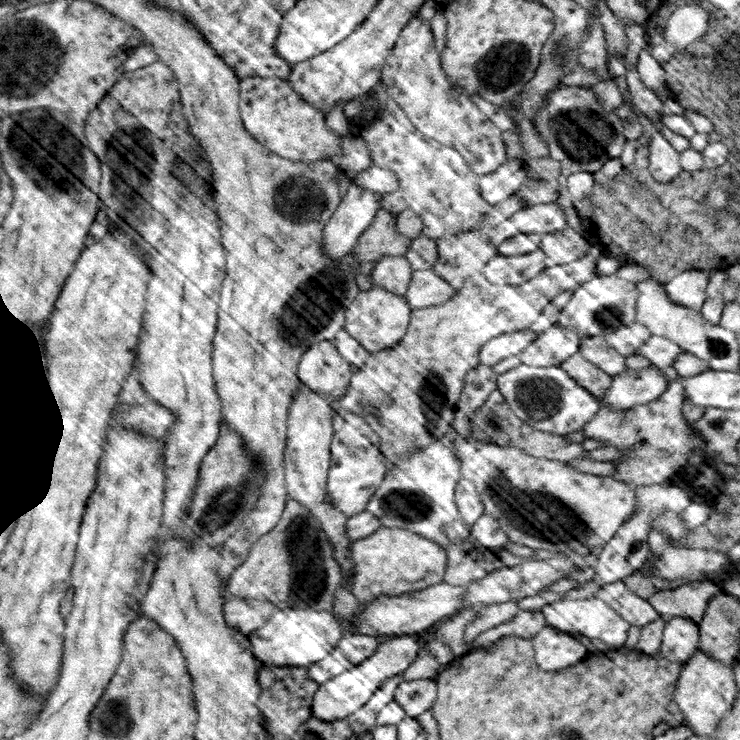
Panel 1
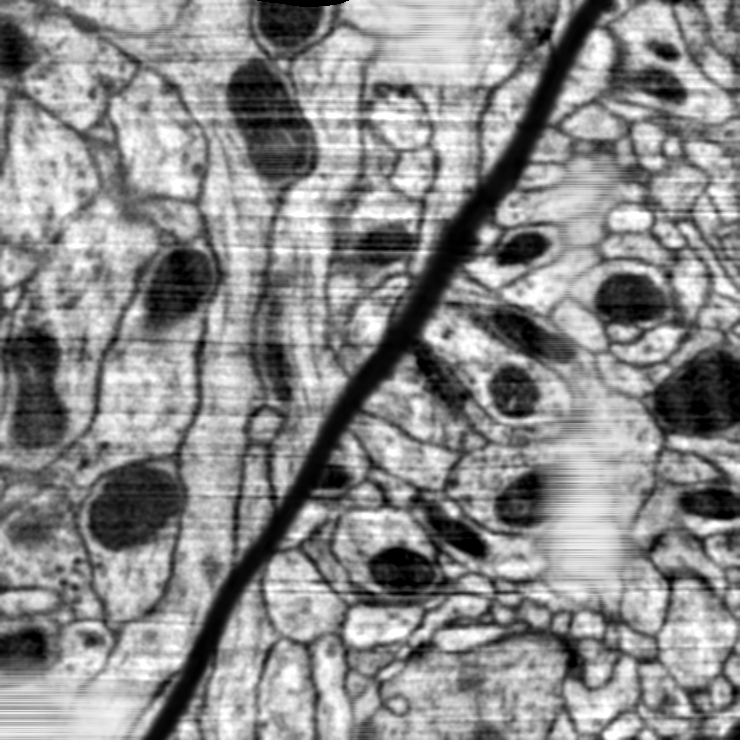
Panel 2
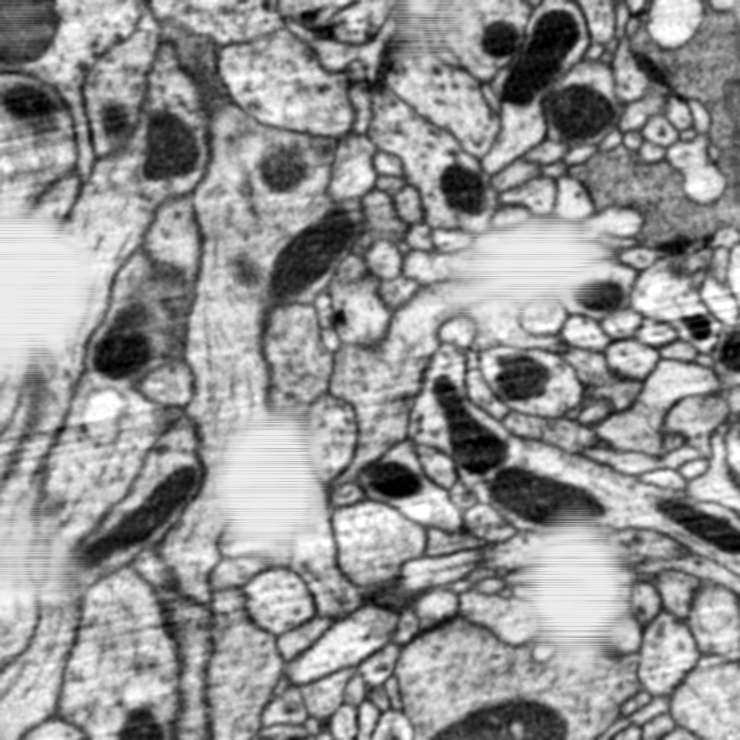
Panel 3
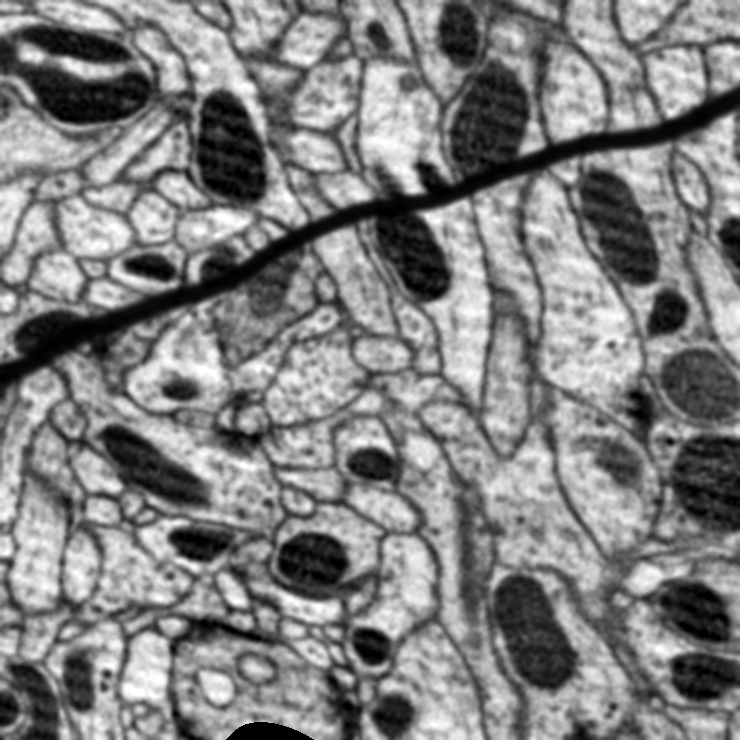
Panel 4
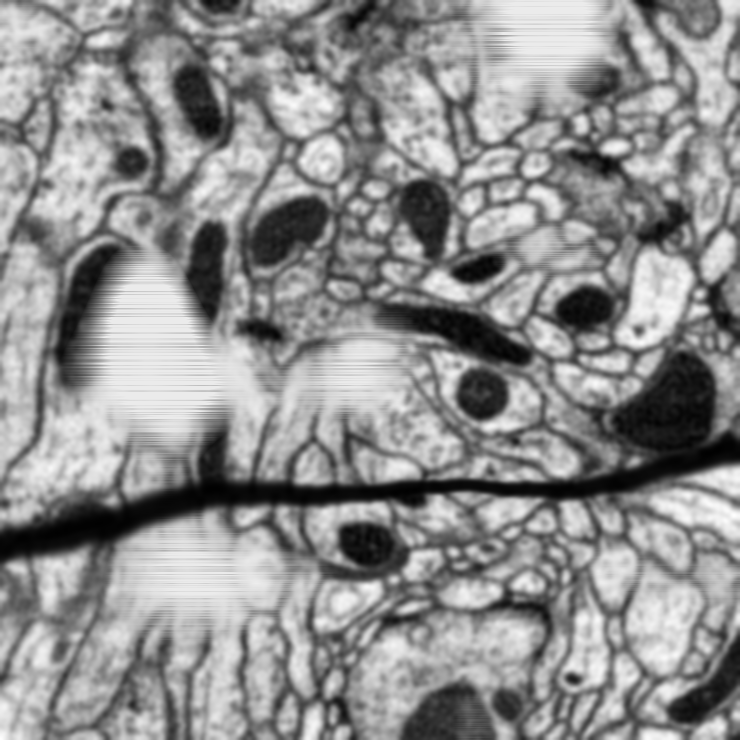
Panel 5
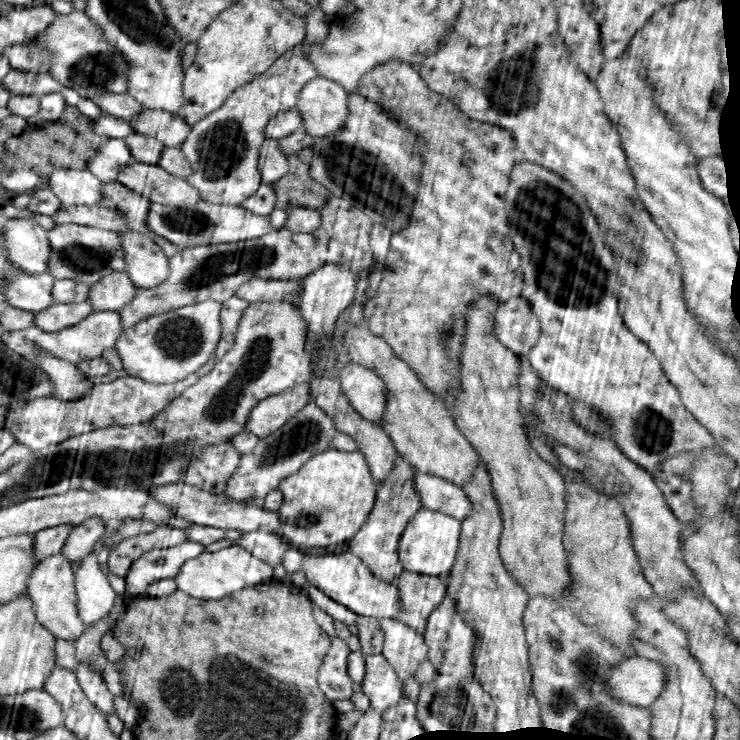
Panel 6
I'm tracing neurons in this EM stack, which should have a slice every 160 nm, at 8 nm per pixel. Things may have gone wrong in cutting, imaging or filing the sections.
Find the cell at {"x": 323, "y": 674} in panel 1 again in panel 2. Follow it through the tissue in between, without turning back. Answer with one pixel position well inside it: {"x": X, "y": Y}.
{"x": 287, "y": 731}

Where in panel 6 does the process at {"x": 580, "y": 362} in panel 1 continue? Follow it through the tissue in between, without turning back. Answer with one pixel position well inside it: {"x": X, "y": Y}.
{"x": 98, "y": 331}

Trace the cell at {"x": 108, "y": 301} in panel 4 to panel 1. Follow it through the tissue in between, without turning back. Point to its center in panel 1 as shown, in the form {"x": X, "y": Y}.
{"x": 551, "y": 350}

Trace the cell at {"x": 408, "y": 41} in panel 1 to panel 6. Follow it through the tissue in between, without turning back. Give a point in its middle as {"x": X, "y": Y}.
{"x": 241, "y": 40}

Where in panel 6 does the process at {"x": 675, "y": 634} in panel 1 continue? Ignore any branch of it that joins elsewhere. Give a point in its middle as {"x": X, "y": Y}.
{"x": 81, "y": 542}

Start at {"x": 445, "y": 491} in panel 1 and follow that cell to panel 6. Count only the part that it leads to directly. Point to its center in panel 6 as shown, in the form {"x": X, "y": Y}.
{"x": 308, "y": 432}

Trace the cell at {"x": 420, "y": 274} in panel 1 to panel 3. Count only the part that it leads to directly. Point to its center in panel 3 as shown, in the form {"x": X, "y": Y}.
{"x": 432, "y": 267}

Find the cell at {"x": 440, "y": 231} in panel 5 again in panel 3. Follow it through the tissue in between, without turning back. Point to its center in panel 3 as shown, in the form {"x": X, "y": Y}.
{"x": 455, "y": 188}

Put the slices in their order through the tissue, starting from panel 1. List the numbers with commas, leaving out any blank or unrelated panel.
1, 3, 6, 5, 2, 4

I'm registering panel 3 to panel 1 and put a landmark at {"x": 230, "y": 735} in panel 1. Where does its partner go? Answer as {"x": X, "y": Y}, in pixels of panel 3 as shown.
{"x": 195, "y": 701}

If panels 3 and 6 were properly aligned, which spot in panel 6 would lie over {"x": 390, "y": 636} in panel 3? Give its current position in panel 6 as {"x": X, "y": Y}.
{"x": 328, "y": 584}

